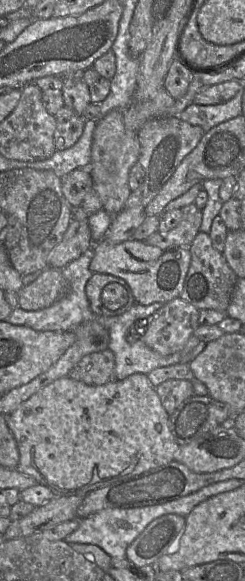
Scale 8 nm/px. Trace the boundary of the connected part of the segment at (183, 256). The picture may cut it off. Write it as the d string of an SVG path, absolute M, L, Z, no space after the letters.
M133 238L118 244L102 239L94 243L91 248L89 269L92 273L108 274L124 280L135 302L146 306L153 303L168 303L179 298L184 288L190 262L191 254L188 248L162 250Z

